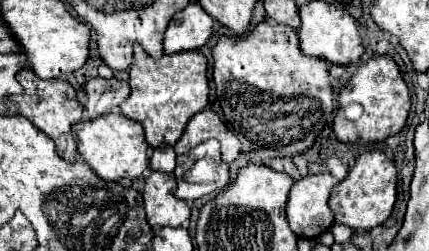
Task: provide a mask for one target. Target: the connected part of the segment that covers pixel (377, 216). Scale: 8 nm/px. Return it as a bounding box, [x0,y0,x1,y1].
[329,149,397,231]

